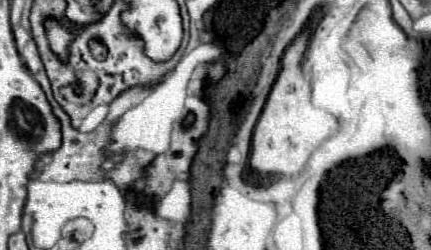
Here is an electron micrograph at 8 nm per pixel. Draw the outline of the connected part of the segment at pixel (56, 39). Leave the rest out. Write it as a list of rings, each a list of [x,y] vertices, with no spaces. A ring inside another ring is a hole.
[[[45,18],[43,24],[45,24],[45,32],[47,32],[47,40],[49,40],[51,50],[61,58],[61,62],[67,62],[69,44],[73,42],[71,26],[65,26],[55,18]]]

